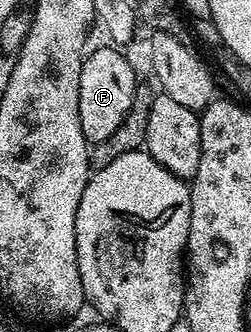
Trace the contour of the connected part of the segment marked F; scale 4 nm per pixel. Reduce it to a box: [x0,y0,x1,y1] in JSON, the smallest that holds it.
[80,47,140,146]

